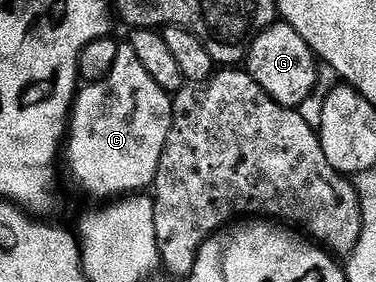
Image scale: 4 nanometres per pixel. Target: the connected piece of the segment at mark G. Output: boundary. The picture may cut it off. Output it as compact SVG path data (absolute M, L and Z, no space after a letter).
M274 23L266 27L251 43L247 58L247 72L275 103L288 109L300 110L303 99L311 95L318 88L317 70L318 58L313 48L295 31L295 27L284 23Z

